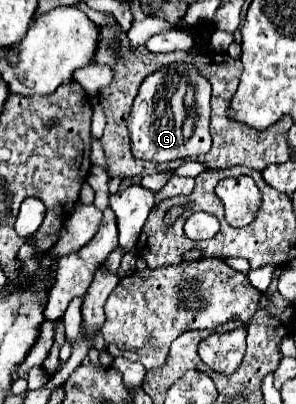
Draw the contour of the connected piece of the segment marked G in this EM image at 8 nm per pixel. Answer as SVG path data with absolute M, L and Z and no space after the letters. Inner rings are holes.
M166 64L162 70L152 72L142 82L138 96L134 100L128 132L130 132L130 148L134 158L150 158L152 162L170 162L178 158L192 158L206 154L212 146L210 138L210 82L198 72L194 64ZM188 80L188 90L184 92L184 118L176 118L170 106L172 96L180 90L180 86Z

